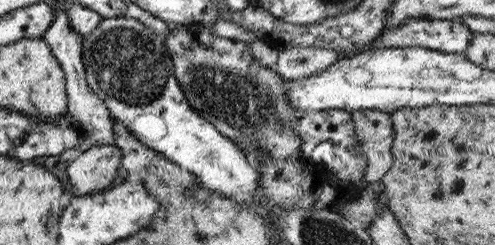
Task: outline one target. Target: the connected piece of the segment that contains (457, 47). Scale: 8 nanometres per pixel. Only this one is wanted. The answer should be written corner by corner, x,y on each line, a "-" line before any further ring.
413,19
405,21
396,29
384,29
378,36
376,36
367,46
351,50
338,50
336,52
336,59
354,55
359,51
365,49
376,49
378,47
384,48
404,48
404,47
422,47
433,51
443,53
464,53
468,48
468,42
472,40
473,32
470,31
459,20
427,20
427,19

